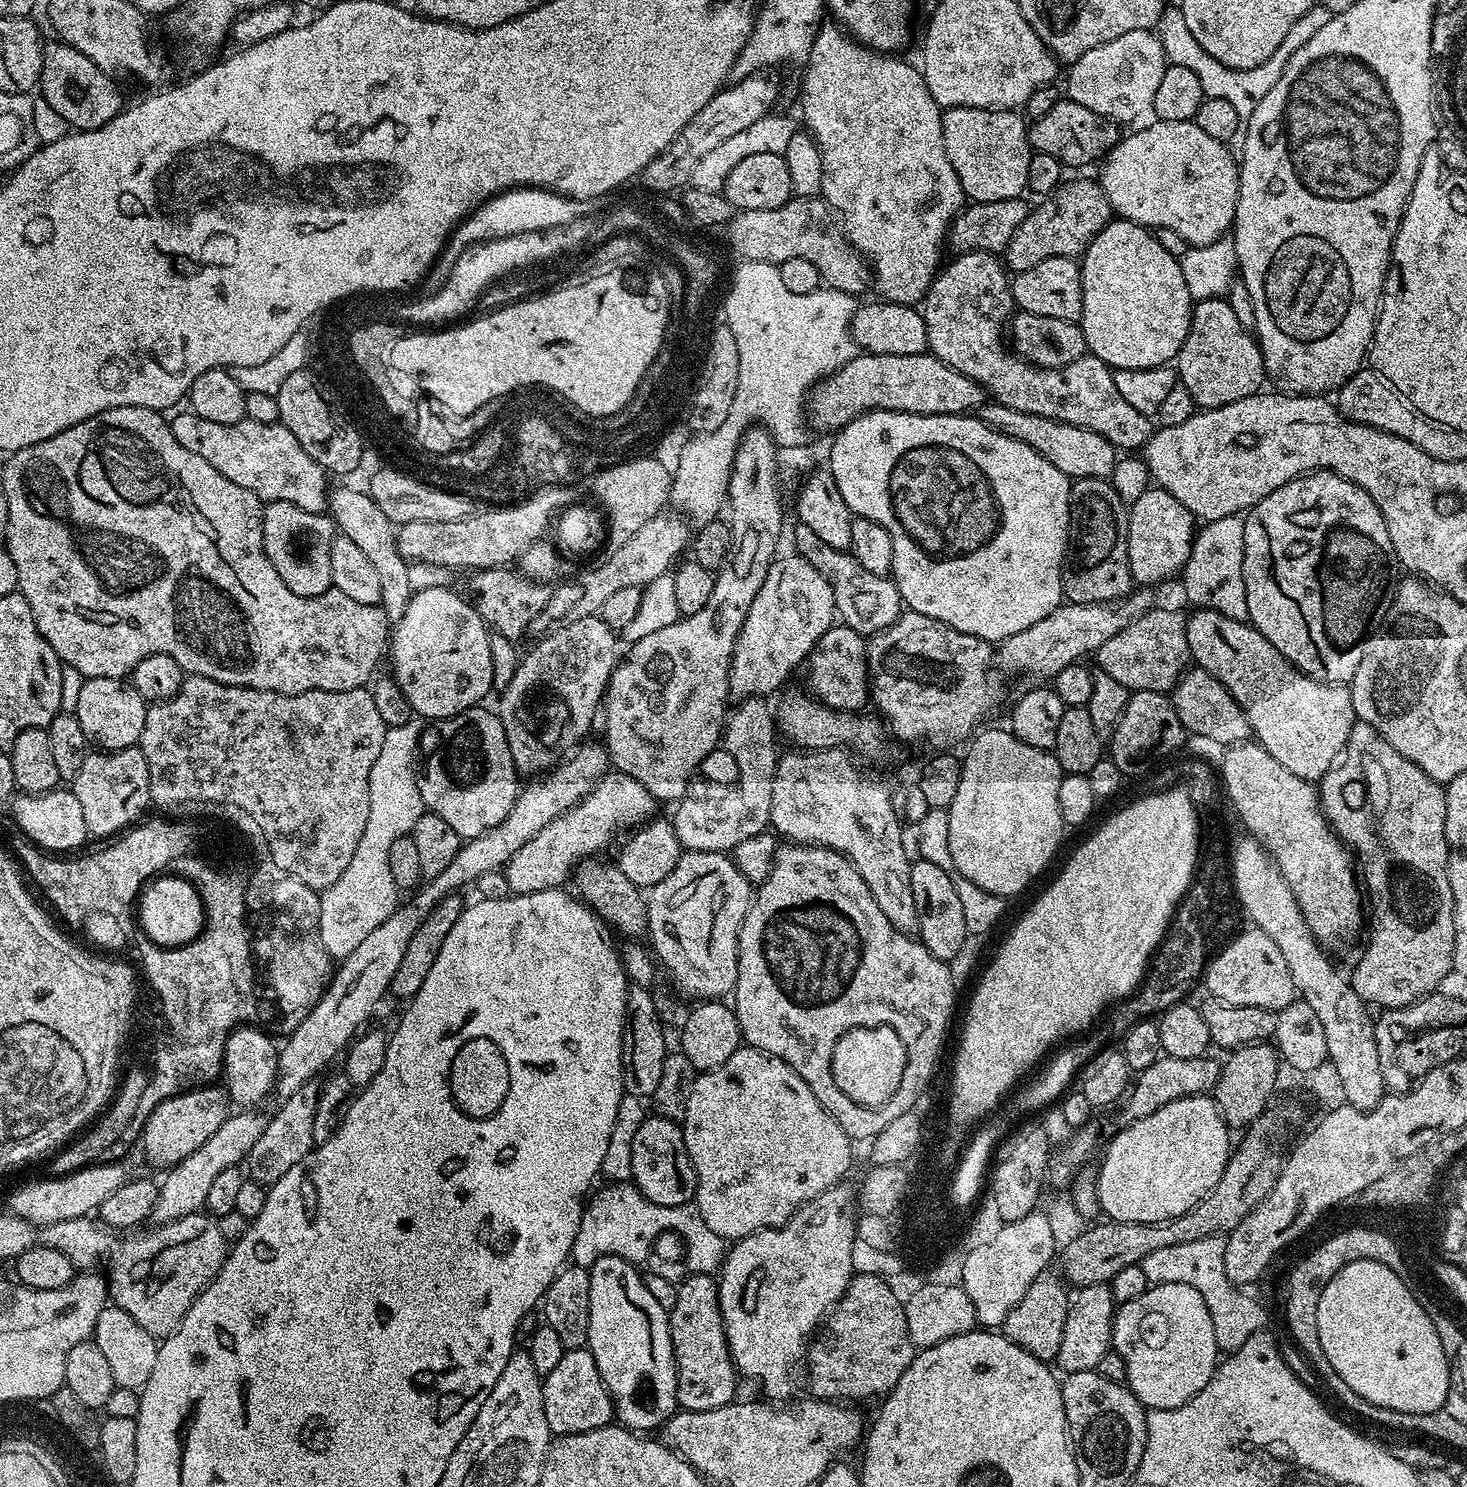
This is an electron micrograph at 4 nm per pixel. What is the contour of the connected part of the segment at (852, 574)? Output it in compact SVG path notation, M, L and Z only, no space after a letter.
M797 523L796 529L792 532L792 544L795 555L801 556L834 590L834 602L836 603L837 617L850 630L865 638L871 638L876 633L886 630L900 616L902 611L902 601L900 592L896 588L895 580L888 576L870 574L870 570L865 570L858 563L858 558L854 558L851 551L841 550L834 546L826 546L810 526Z

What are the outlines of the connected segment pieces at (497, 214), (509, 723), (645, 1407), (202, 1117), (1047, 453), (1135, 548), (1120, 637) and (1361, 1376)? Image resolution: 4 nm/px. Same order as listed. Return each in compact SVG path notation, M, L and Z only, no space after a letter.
M514 188L492 197L485 204L472 209L452 230L448 243L444 245L436 258L436 263L428 270L424 277L423 287L428 287L429 293L442 290L442 286L450 278L454 266L458 262L462 250L487 240L506 238L514 234L540 232L543 228L563 228L570 221L581 215L581 201L572 200L568 196L561 196L559 192L550 192L547 188Z
M597 615L587 616L543 635L537 641L539 643L521 657L509 686L499 695L500 702L496 705L496 713L506 731L510 754L519 775L536 776L549 771L583 743L595 714L597 717L599 713L609 679L618 663L616 640L618 638L612 628Z
M603 1256L592 1263L592 1267L588 1269L590 1274L590 1326L588 1327L587 1349L592 1352L594 1361L598 1366L598 1373L601 1374L602 1382L605 1384L606 1390L612 1399L615 1408L615 1419L619 1421L625 1428L631 1428L637 1433L644 1434L649 1430L647 1428L659 1429L667 1424L668 1419L675 1415L678 1411L676 1402L676 1359L672 1353L672 1339L670 1338L670 1330L668 1329L668 1312L665 1311L654 1298L650 1290L645 1284L645 1277L640 1274L641 1269L637 1265L623 1260L617 1256Z
M201 1086L164 1100L146 1117L142 1124L142 1145L145 1158L154 1167L167 1170L182 1162L182 1158L194 1154L194 1150L226 1122L230 1115L230 1097L223 1087L216 1087L220 1086Z
M985 402L978 409L980 421L1002 434L1006 438L1014 438L1018 442L1026 442L1030 450L1038 450L1050 466L1058 466L1062 474L1072 480L1082 478L1111 477L1118 459L1118 450L1102 434L1094 434L1094 430L1086 430L1082 426L1070 426L1066 422L1058 422L1054 418L1042 418L1042 414L1026 414L1022 410L1014 410L1005 404Z
M1149 486L1128 508L1128 565L1133 581L1140 586L1157 586L1171 576L1179 577L1190 558L1198 521L1174 494L1159 486Z
M1153 606L1146 614L1130 622L1126 630L1118 630L1114 638L1102 642L1102 646L1094 654L1095 667L1110 674L1110 678L1122 682L1129 693L1171 693L1186 671L1185 623L1185 613L1180 613L1178 609Z
M1373 1260L1350 1262L1346 1266L1342 1266L1342 1270L1338 1270L1338 1274L1334 1278L1330 1278L1330 1282L1322 1290L1322 1298L1318 1298L1318 1338L1324 1355L1323 1363L1332 1367L1332 1372L1336 1375L1335 1379L1339 1383L1350 1386L1350 1390L1354 1390L1354 1394L1358 1394L1363 1400L1374 1406L1402 1414L1439 1412L1444 1408L1450 1386L1450 1370L1448 1369L1448 1355L1444 1349L1444 1339L1438 1334L1436 1323L1432 1320L1432 1312L1420 1305L1419 1298L1408 1289L1408 1284L1403 1280L1404 1278L1401 1273L1390 1270L1390 1266Z

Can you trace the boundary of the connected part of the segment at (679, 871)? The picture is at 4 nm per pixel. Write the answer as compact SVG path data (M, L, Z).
M685 851L680 857L678 866L674 866L674 870L670 870L670 874L666 878L662 878L662 882L658 882L658 886L654 886L647 893L648 907L648 931L647 939L652 939L650 943L651 951L654 953L655 959L659 961L666 971L672 975L672 984L684 996L697 996L695 999L700 1002L712 1002L717 998L724 998L724 995L731 993L738 982L738 950L740 949L740 931L742 930L742 922L746 918L748 908L752 904L754 895L753 885L749 884L748 879L742 874L742 870L738 870L735 860L731 855L722 852L694 852Z

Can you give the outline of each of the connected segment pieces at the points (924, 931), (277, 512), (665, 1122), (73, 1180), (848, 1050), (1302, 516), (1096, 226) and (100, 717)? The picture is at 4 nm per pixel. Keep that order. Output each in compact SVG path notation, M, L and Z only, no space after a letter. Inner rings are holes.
M917 859L910 870L910 888L914 890L914 902L918 906L918 939L934 954L934 958L951 961L966 939L968 932L965 911L962 910L953 873L930 861Z
M270 500L264 505L264 549L282 582L286 582L294 594L317 596L332 587L330 546L337 532L332 517L324 512L302 510L302 506L294 506L285 500Z
M659 1114L645 1115L638 1134L634 1134L634 1150L630 1154L631 1183L650 1202L658 1206L687 1204L696 1195L696 1171L686 1150L684 1129L679 1123Z
M95 1162L89 1164L88 1167L79 1168L77 1172L71 1172L65 1176L45 1175L45 1180L32 1180L29 1184L24 1184L21 1188L16 1188L9 1198L7 1207L17 1216L26 1222L37 1226L42 1224L53 1224L54 1222L70 1222L70 1218L82 1218L83 1216L92 1216L102 1206L102 1202L106 1202L106 1198L110 1198L110 1194L114 1194L114 1190L118 1190L126 1183L126 1175L124 1176L124 1168L120 1162L112 1162L116 1164L102 1164L104 1162Z
M892 1027L851 1028L835 1043L831 1054L831 1073L834 1074L835 1085L851 1101L867 1108L877 1108L888 1104L899 1090L907 1061L905 1044Z
M1308 472L1304 476L1286 482L1286 486L1278 486L1274 494L1266 494L1262 502L1258 502L1243 517L1245 526L1245 550L1242 562L1242 574L1245 576L1246 596L1249 607L1248 620L1253 628L1278 650L1300 672L1305 672L1310 678L1321 680L1327 684L1347 685L1354 678L1358 670L1358 662L1362 662L1362 650L1366 650L1366 642L1378 629L1386 618L1386 610L1390 610L1392 599L1396 593L1398 576L1392 573L1392 564L1397 563L1396 555L1392 552L1390 534L1386 530L1386 522L1374 506L1374 498L1366 490L1362 490L1354 482L1342 478L1333 472Z
M1074 180L1063 183L1055 192L1045 197L1039 204L1029 211L1029 214L1022 222L1022 226L1015 231L1014 238L1008 243L1004 251L1004 262L1009 271L1013 273L1028 270L1036 266L1038 263L1052 257L1070 257L1072 259L1083 255L1085 249L1088 248L1090 242L1103 230L1105 225L1113 217L1112 207L1109 206L1109 200L1105 196L1105 192L1101 190L1097 181L1090 180Z
M87 678L78 694L78 706L74 715L82 722L89 745L100 750L117 752L139 745L142 726L146 722L148 704L123 679Z

